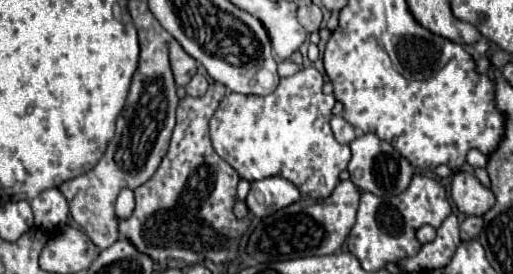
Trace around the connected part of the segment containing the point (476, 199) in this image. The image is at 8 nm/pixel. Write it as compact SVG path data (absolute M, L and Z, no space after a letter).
M457 171L453 175L451 197L457 209L465 215L485 215L485 211L489 211L495 203L493 191L481 185L481 181L467 171Z

